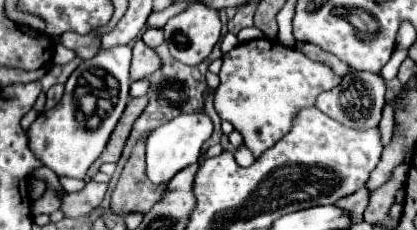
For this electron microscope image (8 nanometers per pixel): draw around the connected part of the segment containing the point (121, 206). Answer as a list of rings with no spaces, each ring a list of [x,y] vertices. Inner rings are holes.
[[[146,137],[136,143],[136,147],[132,149],[132,157],[128,159],[118,185],[112,193],[112,209],[116,213],[130,213],[130,211],[138,211],[138,213],[148,213],[150,207],[162,197],[166,185],[162,187],[154,187],[150,181],[146,181],[144,175],[144,143]]]

